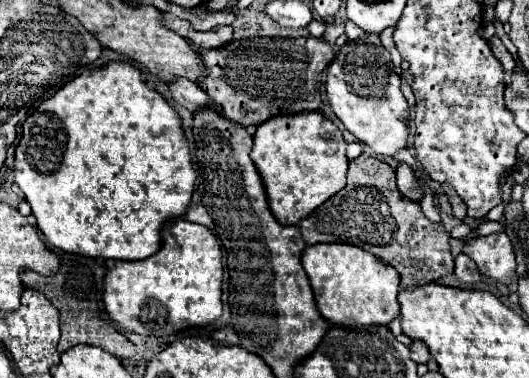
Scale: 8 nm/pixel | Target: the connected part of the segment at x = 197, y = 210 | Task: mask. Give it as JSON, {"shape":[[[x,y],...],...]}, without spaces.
{"shape":[[[198,204],[198,206],[192,206],[188,212],[186,212],[186,216],[184,216],[188,222],[196,222],[196,224],[202,224],[202,226],[208,226],[208,228],[214,228],[214,224],[212,224],[212,218],[210,218],[210,214],[206,212],[206,208],[202,206],[202,204]]]}

